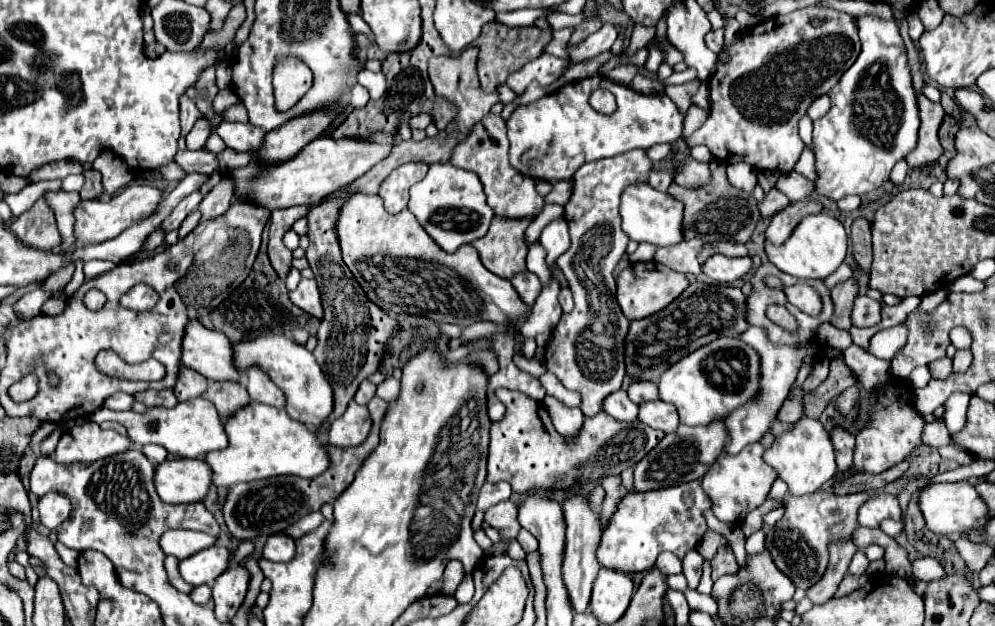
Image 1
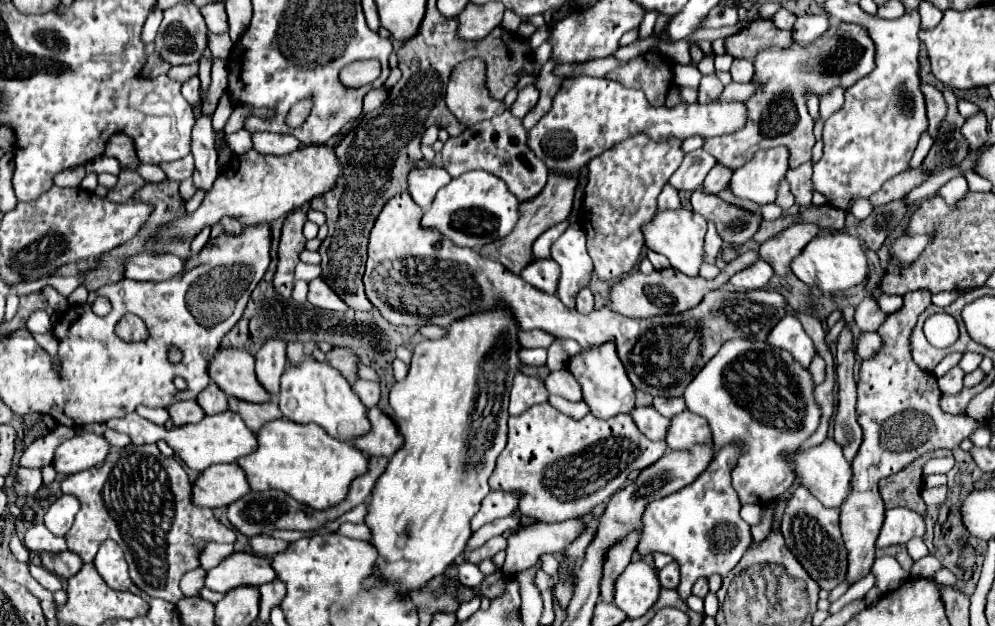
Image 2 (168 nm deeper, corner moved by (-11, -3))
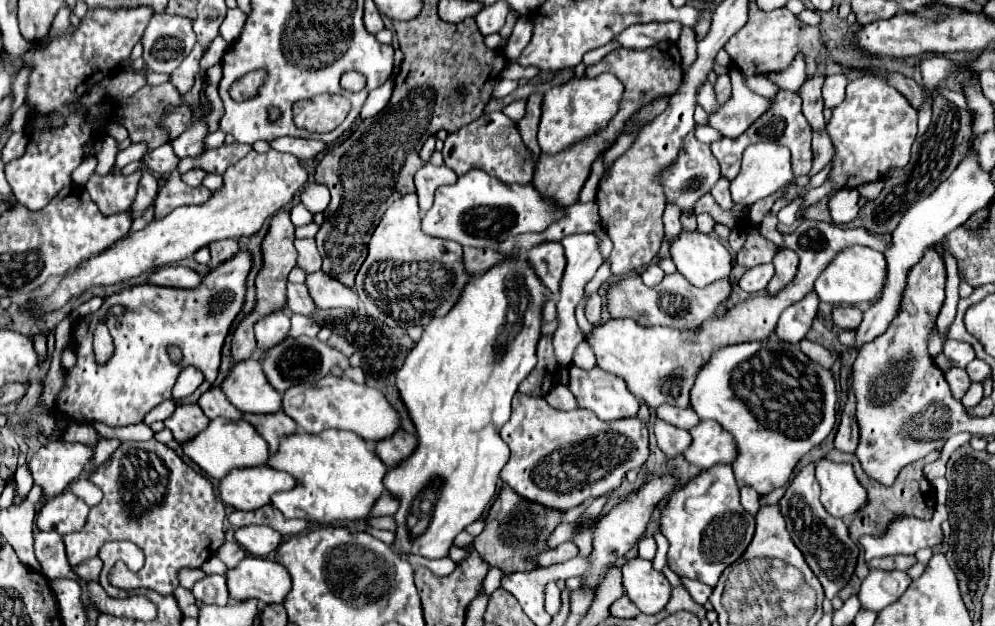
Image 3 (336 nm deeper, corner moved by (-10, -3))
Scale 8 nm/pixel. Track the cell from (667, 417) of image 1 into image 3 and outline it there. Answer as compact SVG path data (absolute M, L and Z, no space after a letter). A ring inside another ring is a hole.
M703 420L691 430L691 436L693 442L683 456L699 470L713 468L715 464L733 464L739 454L731 434L713 420Z

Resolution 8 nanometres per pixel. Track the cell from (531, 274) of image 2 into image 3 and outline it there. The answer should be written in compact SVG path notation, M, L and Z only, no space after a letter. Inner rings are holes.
M541 242L527 252L529 262L535 268L535 274L541 282L553 292L553 298L559 298L559 282L565 268L565 252L561 242Z

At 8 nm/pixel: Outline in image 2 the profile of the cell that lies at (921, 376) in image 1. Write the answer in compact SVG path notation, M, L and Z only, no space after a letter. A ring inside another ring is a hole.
M958 352L948 354L948 356L934 368L934 376L936 376L936 378L942 378L950 368L954 368L954 366L960 362L960 358L962 358L962 354L958 354Z

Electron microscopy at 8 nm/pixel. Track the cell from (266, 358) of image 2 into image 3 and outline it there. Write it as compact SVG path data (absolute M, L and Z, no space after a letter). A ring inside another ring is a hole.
M285 308L269 314L269 316L263 316L257 324L255 324L255 338L257 338L257 350L253 354L255 360L261 358L263 352L267 352L267 348L279 344L281 340L287 338L289 334L289 312Z

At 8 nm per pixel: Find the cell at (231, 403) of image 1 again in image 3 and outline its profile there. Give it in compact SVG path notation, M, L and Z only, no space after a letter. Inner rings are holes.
M277 412L277 414L267 414L267 416L255 416L255 414L245 414L245 420L251 422L257 432L267 440L271 454L277 452L281 438L297 432L297 424L285 414L285 412Z

